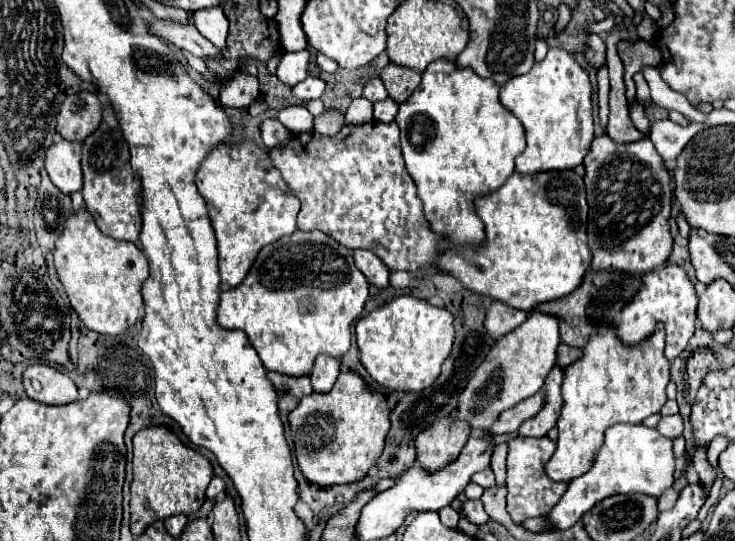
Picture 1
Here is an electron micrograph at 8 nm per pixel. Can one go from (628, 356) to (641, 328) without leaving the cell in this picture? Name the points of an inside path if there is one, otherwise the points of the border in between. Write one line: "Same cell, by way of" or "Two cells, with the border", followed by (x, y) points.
Two cells, with the border (614, 326), (617, 337), (625, 345), (632, 347), (648, 339), (656, 331), (656, 326), (662, 323), (662, 326), (666, 329), (666, 342)

